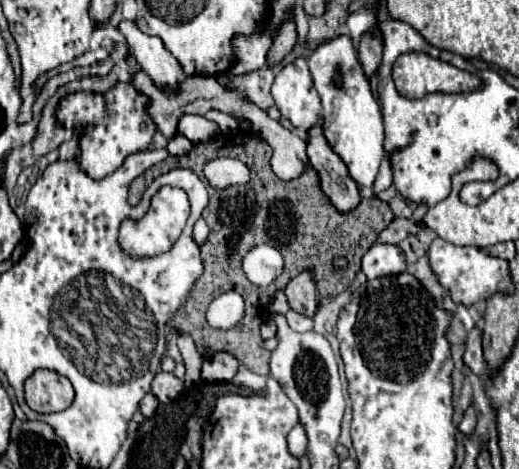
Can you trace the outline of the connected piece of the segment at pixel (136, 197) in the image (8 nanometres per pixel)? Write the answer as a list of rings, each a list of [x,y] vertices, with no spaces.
[[[139,176],[139,178],[131,184],[131,188],[129,188],[129,204],[131,204],[131,206],[137,206],[137,204],[139,204],[145,188],[147,188],[145,176]]]

